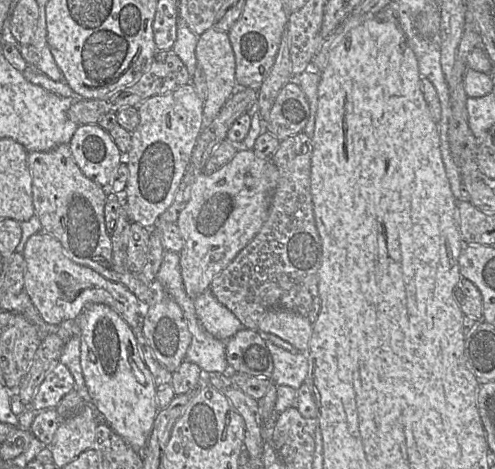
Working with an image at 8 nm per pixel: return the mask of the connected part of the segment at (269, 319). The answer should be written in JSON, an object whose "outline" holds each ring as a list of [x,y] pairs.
{"outline":[[[274,308],[267,310],[262,317],[259,332],[274,334],[293,345],[300,353],[306,353],[313,333],[313,322],[292,311]]]}

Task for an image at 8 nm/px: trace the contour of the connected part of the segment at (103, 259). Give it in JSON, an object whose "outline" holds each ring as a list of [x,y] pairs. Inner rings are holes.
{"outline":[[[61,144],[46,152],[29,152],[28,167],[32,178],[32,197],[35,215],[40,220],[43,230],[56,238],[62,245],[66,255],[75,263],[86,266],[115,283],[121,283],[139,300],[141,305],[153,305],[157,302],[157,283],[147,285],[137,274],[116,271],[112,259],[111,236],[105,225],[104,207],[107,199],[107,189],[87,178],[76,164],[68,144]]]}

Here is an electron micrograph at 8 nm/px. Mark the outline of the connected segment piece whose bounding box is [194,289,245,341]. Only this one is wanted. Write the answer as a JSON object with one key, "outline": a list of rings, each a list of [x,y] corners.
{"outline":[[[210,289],[194,299],[194,307],[202,327],[219,340],[226,341],[245,328],[241,321],[218,301]]]}

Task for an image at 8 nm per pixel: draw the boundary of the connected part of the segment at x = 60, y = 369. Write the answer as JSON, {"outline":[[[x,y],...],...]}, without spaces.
{"outline":[[[60,361],[47,374],[31,404],[37,412],[46,408],[56,408],[62,398],[75,387],[73,375]]]}

